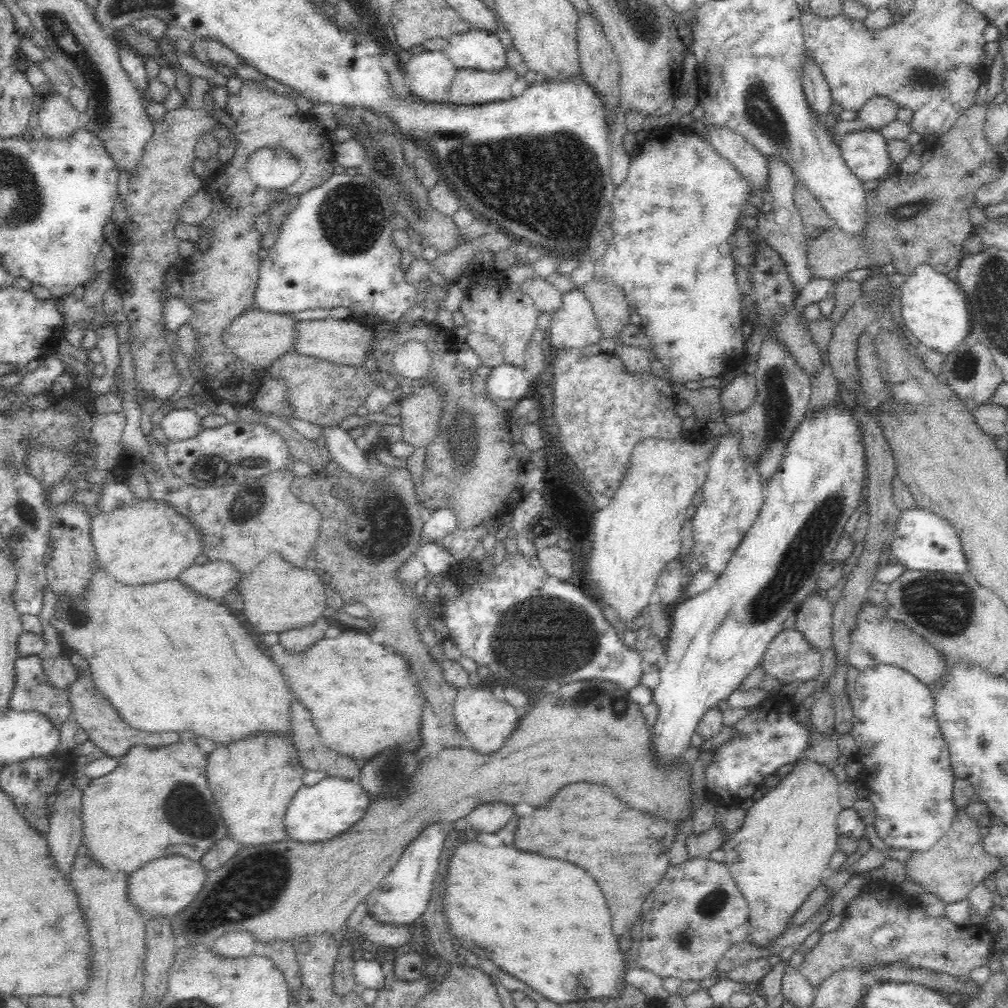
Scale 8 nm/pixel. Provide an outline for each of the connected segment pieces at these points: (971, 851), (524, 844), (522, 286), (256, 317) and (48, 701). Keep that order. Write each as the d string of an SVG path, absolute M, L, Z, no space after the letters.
M957 811L950 830L943 837L930 848L910 851L910 858L905 864L905 878L916 882L918 886L922 886L924 892L934 894L946 905L968 899L972 888L984 882L984 878L1002 867L1000 860L984 852L983 837L979 833L979 828L978 818Z
M576 782L564 786L550 802L530 816L524 816L515 836L513 844L520 850L562 858L588 870L608 898L612 928L621 937L630 932L648 894L671 866L668 855L674 825L634 808L624 808L624 802L604 784Z
M541 277L526 278L517 287L521 292L530 295L537 308L544 314L552 315L562 308L563 293Z
M252 309L232 321L230 328L226 330L227 336L224 336L224 342L236 356L262 370L272 366L284 354L294 351L298 338L296 326L298 320L294 316Z
M43 655L19 657L15 663L16 688L12 692L10 709L39 710L59 729L72 714L69 690L58 690L46 676Z

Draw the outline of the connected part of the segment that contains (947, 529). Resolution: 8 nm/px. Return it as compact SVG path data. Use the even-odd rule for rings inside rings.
M921 508L904 510L900 514L900 524L890 536L890 552L898 564L910 570L926 570L942 572L944 574L968 574L970 566L962 548L962 541L958 536L957 528L942 519L939 515L932 514Z

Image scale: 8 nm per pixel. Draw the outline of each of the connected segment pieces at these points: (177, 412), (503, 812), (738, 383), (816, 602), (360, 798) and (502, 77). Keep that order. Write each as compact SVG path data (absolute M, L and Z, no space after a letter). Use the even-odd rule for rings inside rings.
M173 409L165 414L159 426L164 430L168 441L192 438L203 428L201 418L194 409Z
M488 802L488 804L477 806L467 816L468 828L474 830L470 834L498 832L512 815L512 808L501 802Z
M741 373L724 386L720 394L720 404L728 411L739 411L748 408L758 395L754 375Z
M821 591L812 593L800 604L796 614L795 629L804 634L809 642L818 646L822 653L833 648L833 613L835 604L827 600Z
M326 776L313 786L302 785L296 791L286 810L284 825L294 840L325 841L346 832L362 820L374 799L374 795L364 789L359 778Z
M512 68L499 73L459 69L449 88L450 103L473 106L509 100L512 84L520 75Z

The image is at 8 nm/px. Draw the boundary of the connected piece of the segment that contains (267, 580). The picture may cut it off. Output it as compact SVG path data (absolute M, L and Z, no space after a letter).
M270 553L256 565L256 570L245 575L238 592L244 600L244 612L248 619L248 628L254 633L280 634L290 628L302 628L312 624L318 618L326 616L326 590L324 582L315 571L306 566L292 565L280 553Z

